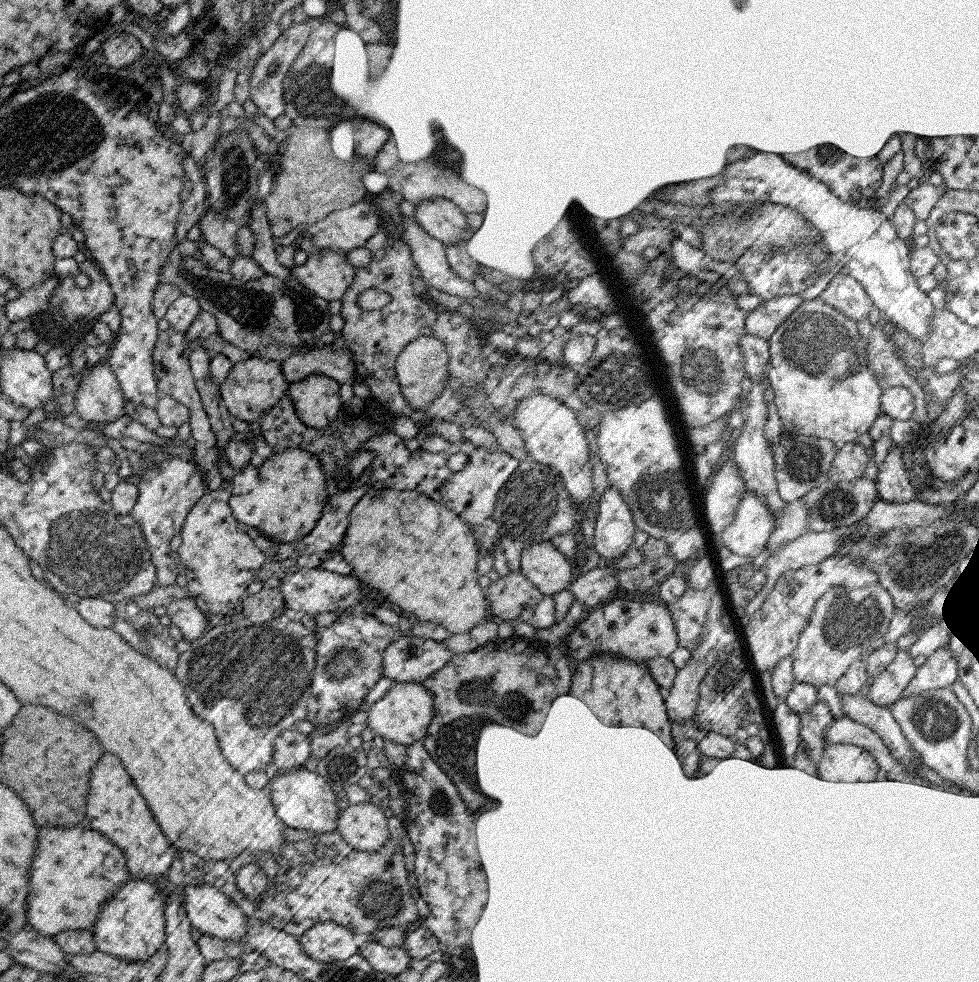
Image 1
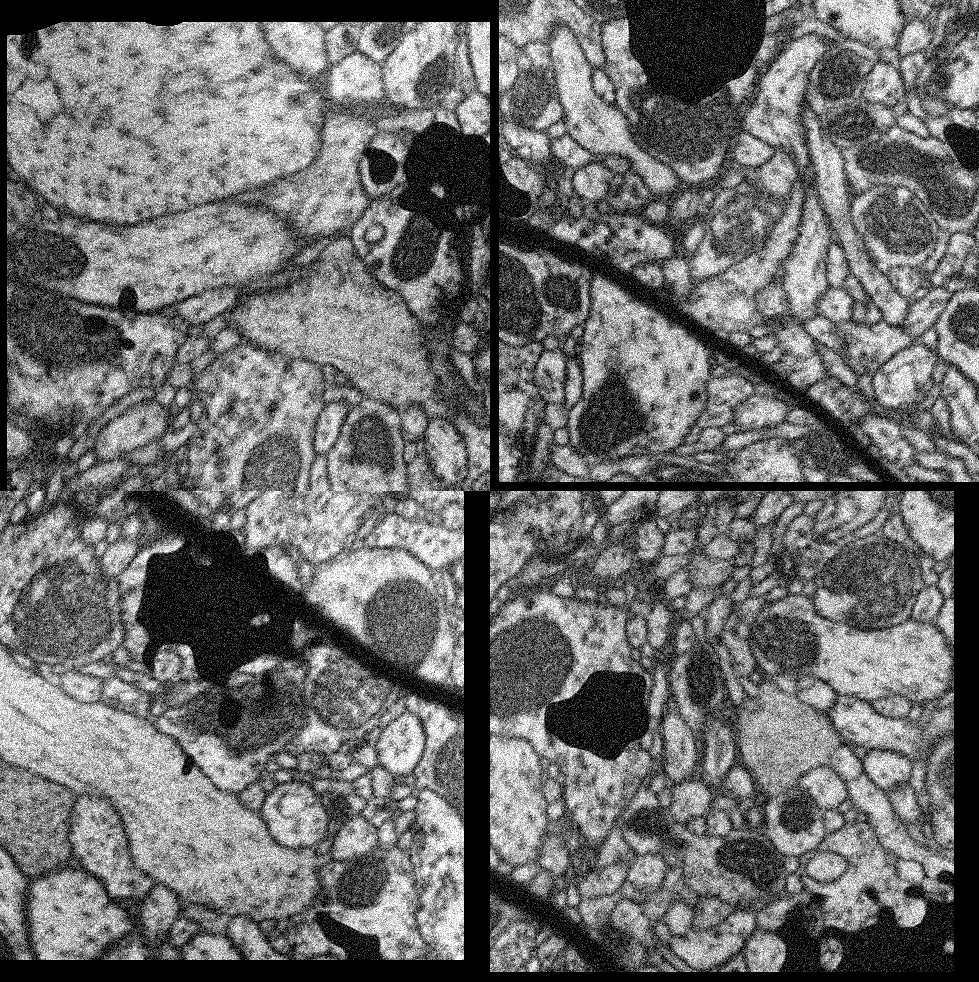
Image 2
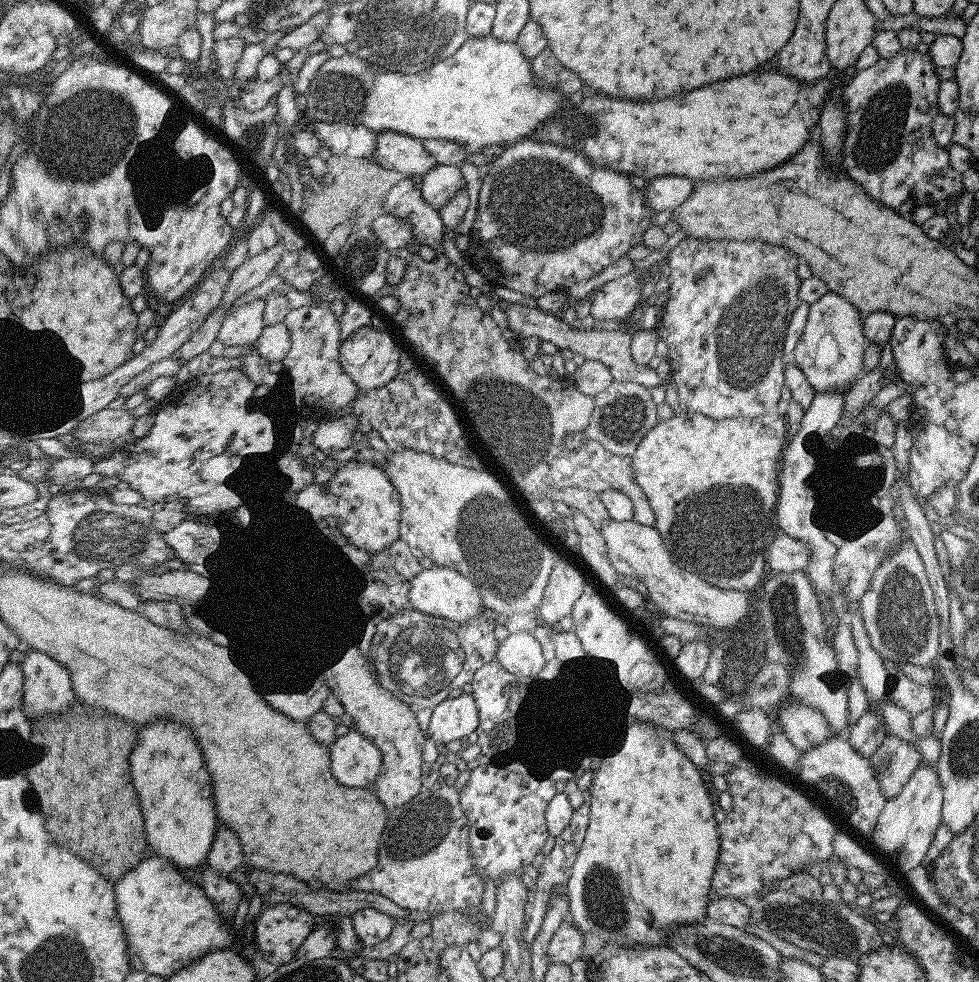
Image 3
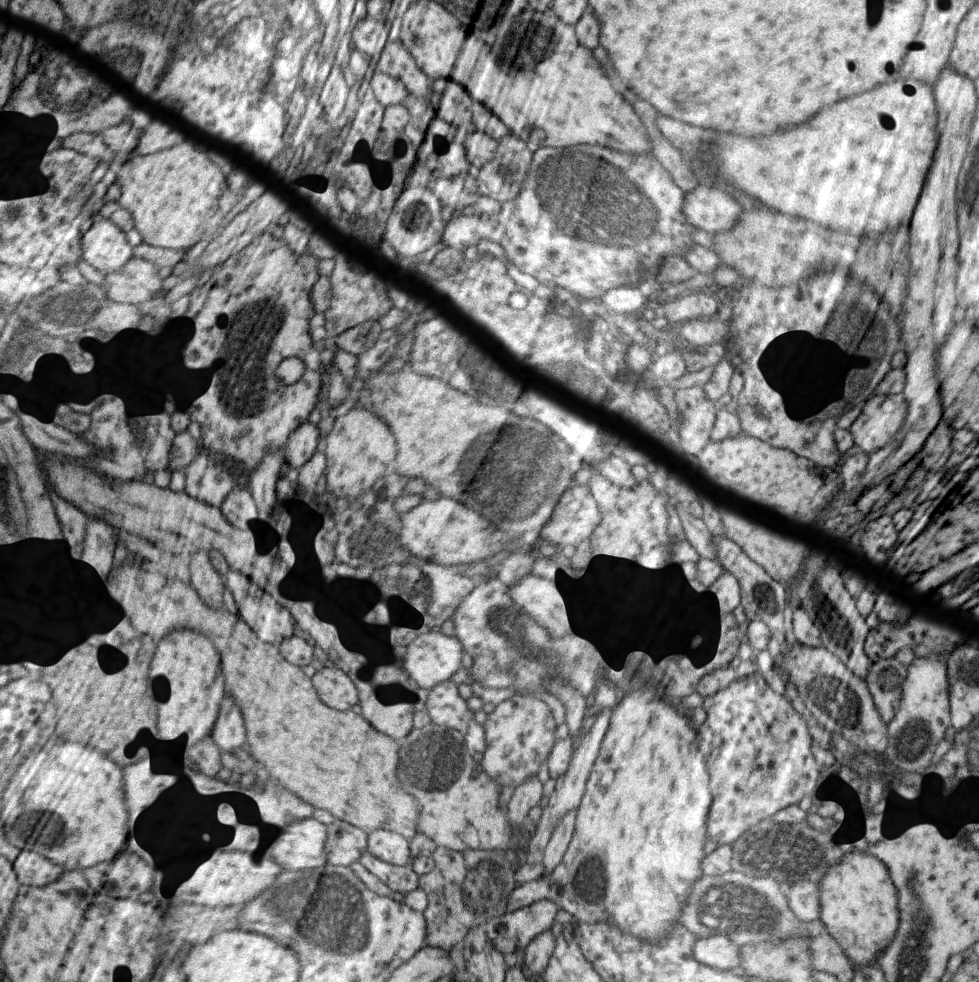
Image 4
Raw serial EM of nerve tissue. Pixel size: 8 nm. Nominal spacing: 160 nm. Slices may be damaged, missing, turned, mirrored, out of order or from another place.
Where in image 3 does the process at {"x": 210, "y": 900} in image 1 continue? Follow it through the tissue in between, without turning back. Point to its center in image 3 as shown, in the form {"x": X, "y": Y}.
{"x": 282, "y": 930}

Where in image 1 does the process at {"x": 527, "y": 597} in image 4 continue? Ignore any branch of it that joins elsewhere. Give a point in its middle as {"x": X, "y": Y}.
{"x": 411, "y": 659}

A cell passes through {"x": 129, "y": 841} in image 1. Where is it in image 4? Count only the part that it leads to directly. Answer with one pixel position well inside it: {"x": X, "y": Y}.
{"x": 188, "y": 679}

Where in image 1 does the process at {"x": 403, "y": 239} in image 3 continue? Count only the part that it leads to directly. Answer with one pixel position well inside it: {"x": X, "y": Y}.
{"x": 349, "y": 230}

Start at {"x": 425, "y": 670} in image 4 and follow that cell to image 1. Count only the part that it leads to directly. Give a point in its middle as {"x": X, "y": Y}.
{"x": 402, "y": 717}

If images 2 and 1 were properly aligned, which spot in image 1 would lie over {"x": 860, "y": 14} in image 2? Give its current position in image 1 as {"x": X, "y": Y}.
{"x": 819, "y": 399}

